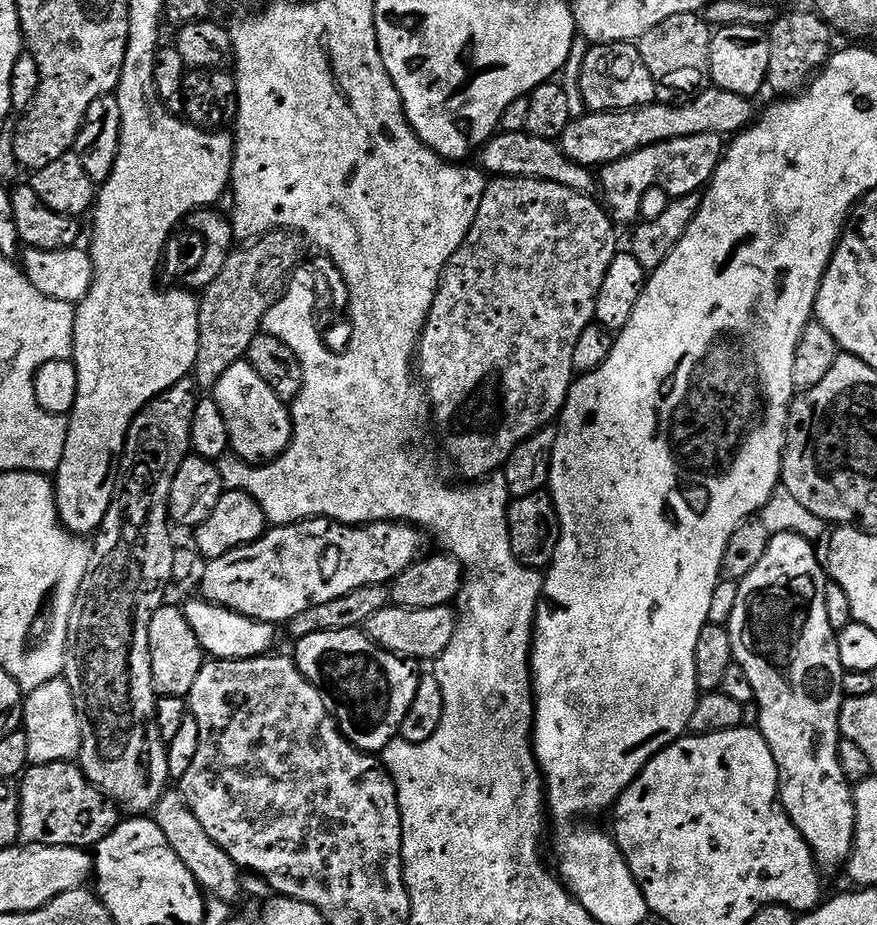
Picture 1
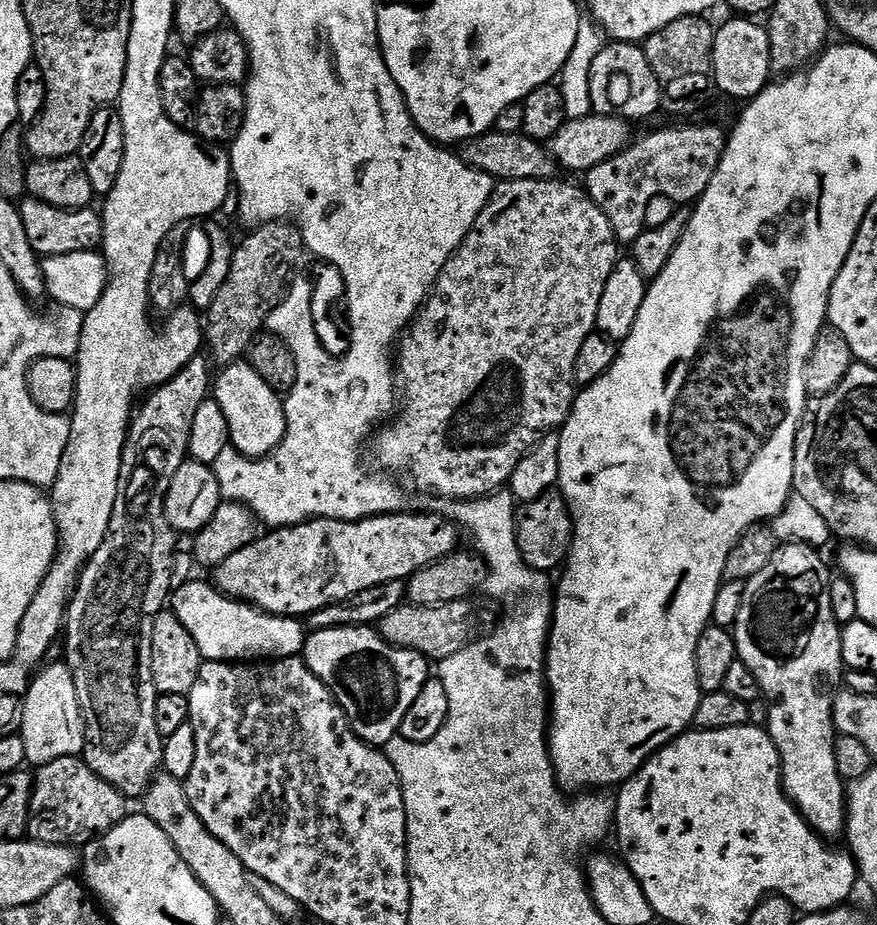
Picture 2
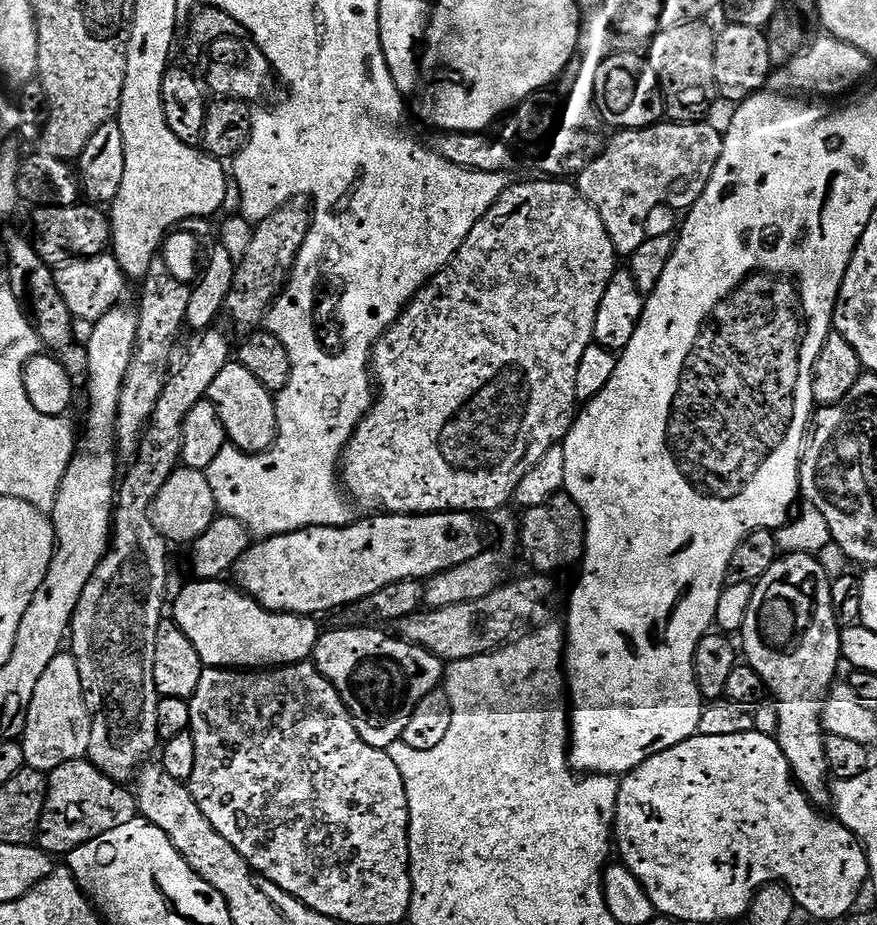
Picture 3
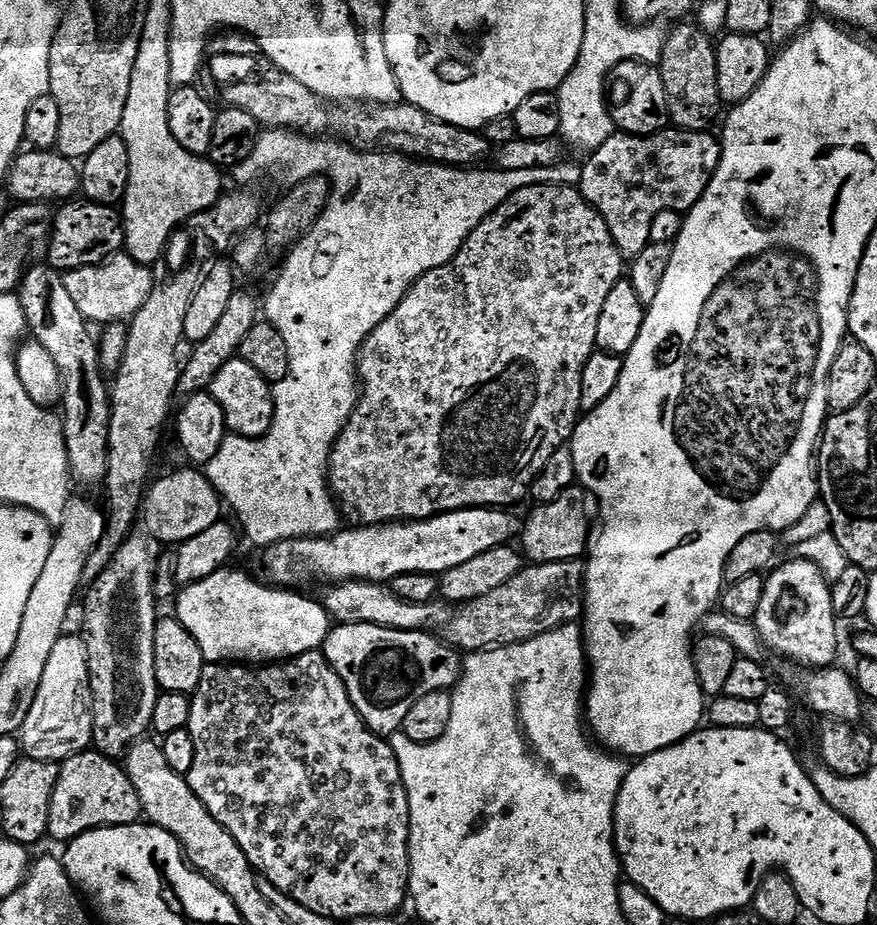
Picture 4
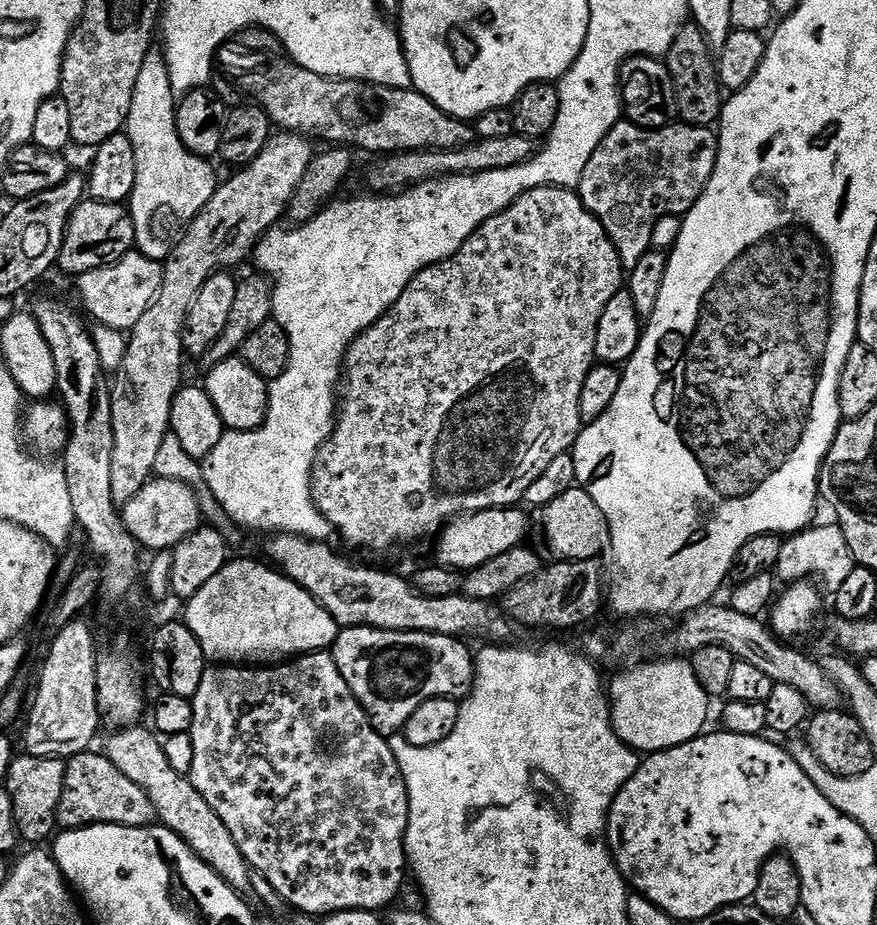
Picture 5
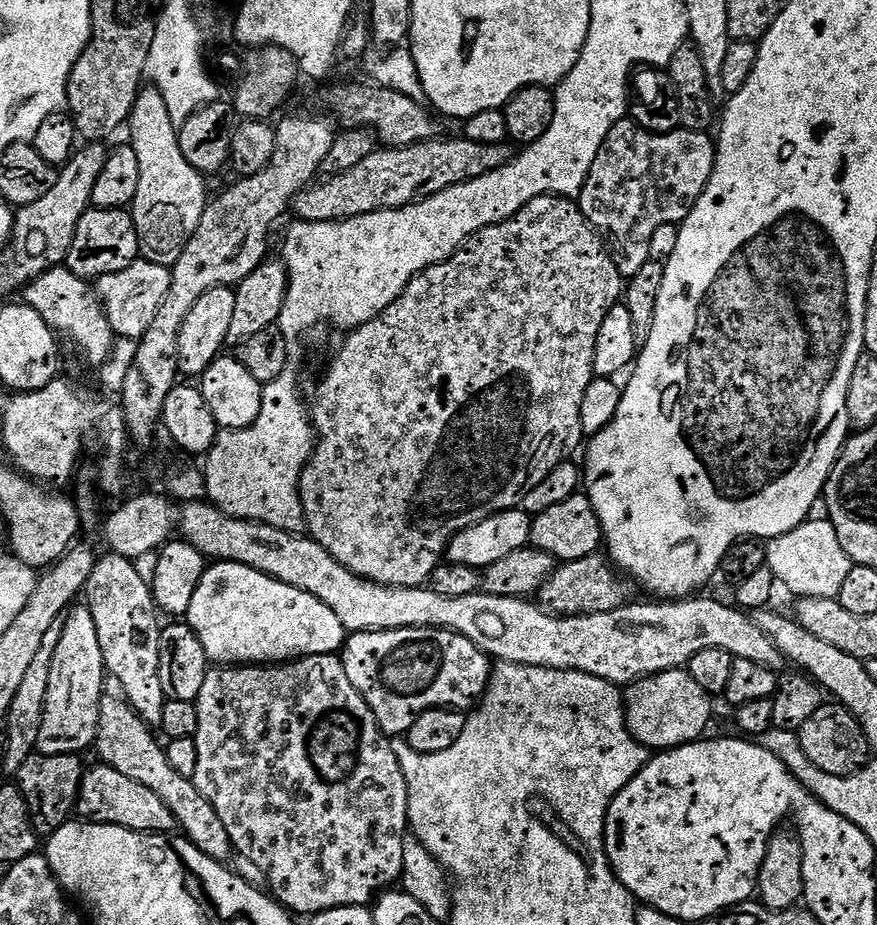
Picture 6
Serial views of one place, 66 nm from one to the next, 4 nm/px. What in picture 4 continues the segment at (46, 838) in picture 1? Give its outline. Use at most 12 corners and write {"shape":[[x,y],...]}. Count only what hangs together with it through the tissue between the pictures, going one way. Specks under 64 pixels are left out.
{"shape":[[95,750],[60,764],[48,836],[135,824],[138,790]]}

